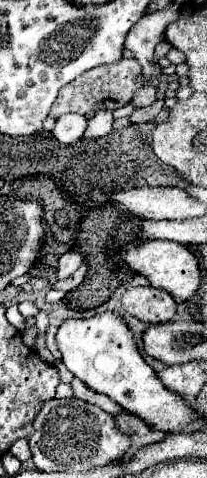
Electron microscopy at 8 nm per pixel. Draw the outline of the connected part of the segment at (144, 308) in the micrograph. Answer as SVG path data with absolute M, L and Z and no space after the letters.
M137 286L123 294L123 308L145 324L161 324L173 318L177 304L165 290L153 286Z

